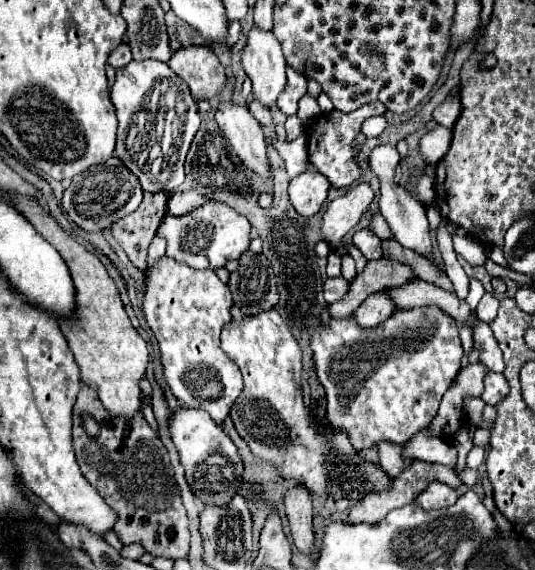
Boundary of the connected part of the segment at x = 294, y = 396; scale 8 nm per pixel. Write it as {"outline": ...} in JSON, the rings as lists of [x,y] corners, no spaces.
{"outline":[[[276,309],[260,311],[250,317],[244,315],[242,321],[232,319],[222,327],[220,339],[222,339],[222,351],[240,367],[244,377],[244,389],[236,399],[236,403],[232,405],[230,417],[234,421],[238,435],[248,443],[250,451],[256,457],[276,465],[278,471],[282,471],[282,477],[298,479],[312,495],[326,493],[332,499],[348,497],[350,501],[358,501],[370,491],[382,491],[390,487],[390,477],[382,469],[362,461],[362,455],[354,455],[354,451],[350,451],[350,441],[346,441],[346,435],[338,435],[338,439],[330,439],[322,423],[318,423],[312,417],[306,417],[302,391],[300,391],[302,353],[296,339],[292,337],[290,329],[286,327],[284,319]]]}

